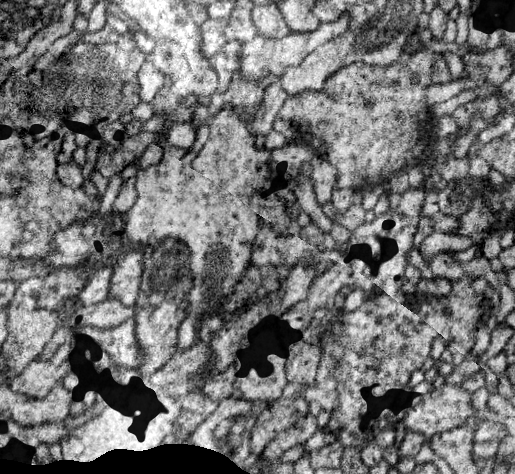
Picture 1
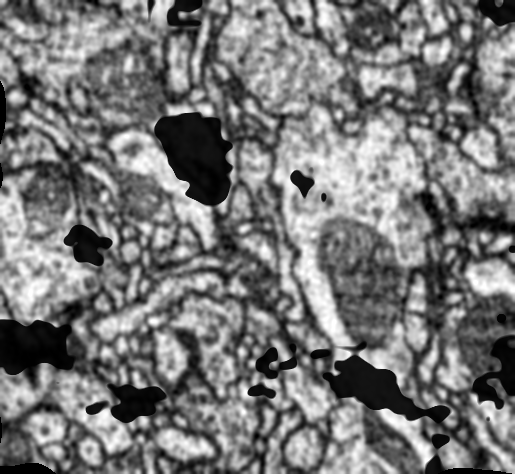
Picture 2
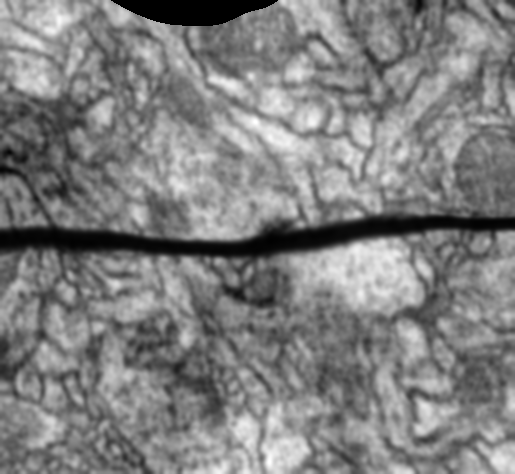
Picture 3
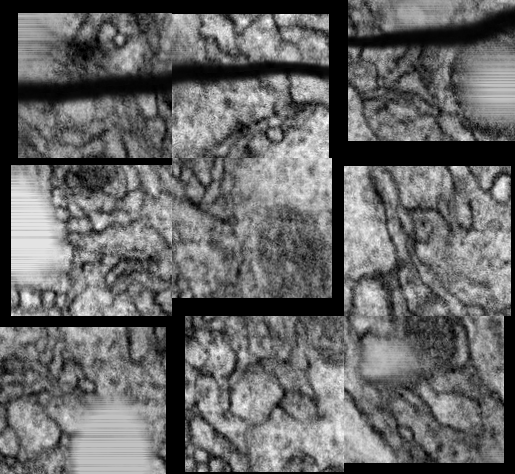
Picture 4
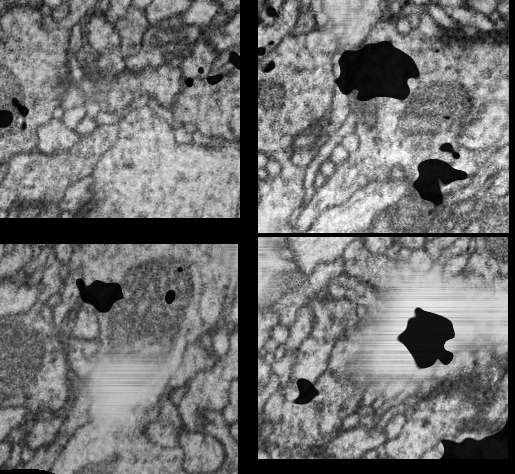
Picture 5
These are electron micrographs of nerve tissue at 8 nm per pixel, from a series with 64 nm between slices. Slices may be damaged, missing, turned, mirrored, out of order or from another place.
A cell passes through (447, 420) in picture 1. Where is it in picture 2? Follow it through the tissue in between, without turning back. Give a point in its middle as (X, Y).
(179, 445)

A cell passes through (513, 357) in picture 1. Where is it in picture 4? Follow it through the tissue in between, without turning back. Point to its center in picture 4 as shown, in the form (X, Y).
(30, 301)

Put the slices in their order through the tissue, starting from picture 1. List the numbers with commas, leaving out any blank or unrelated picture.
1, 3, 4, 5, 2

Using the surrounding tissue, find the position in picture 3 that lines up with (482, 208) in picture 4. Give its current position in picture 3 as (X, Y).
(506, 236)

